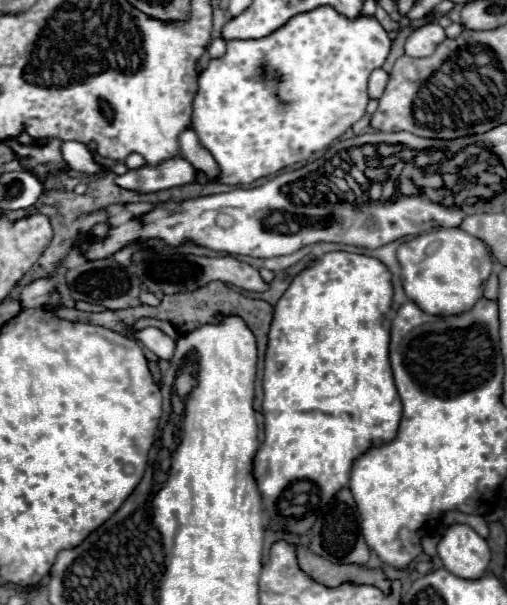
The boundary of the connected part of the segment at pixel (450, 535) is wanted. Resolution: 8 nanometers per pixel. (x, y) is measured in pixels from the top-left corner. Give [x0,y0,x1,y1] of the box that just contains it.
[438,524,490,578]

